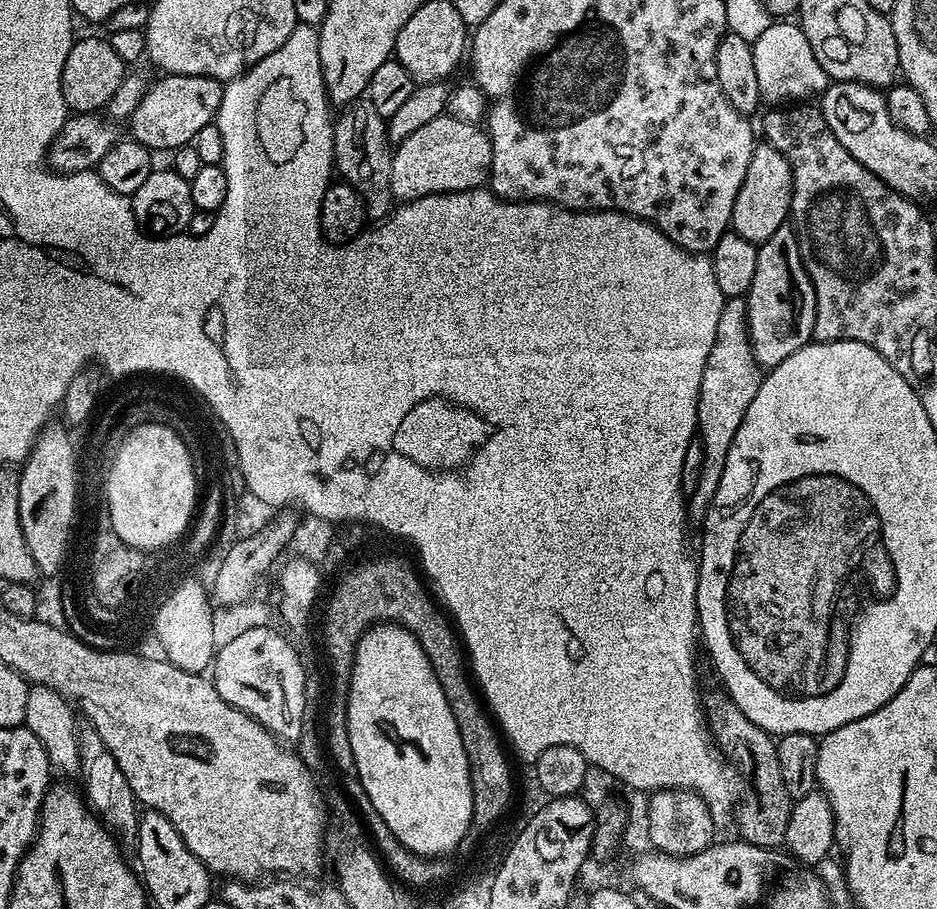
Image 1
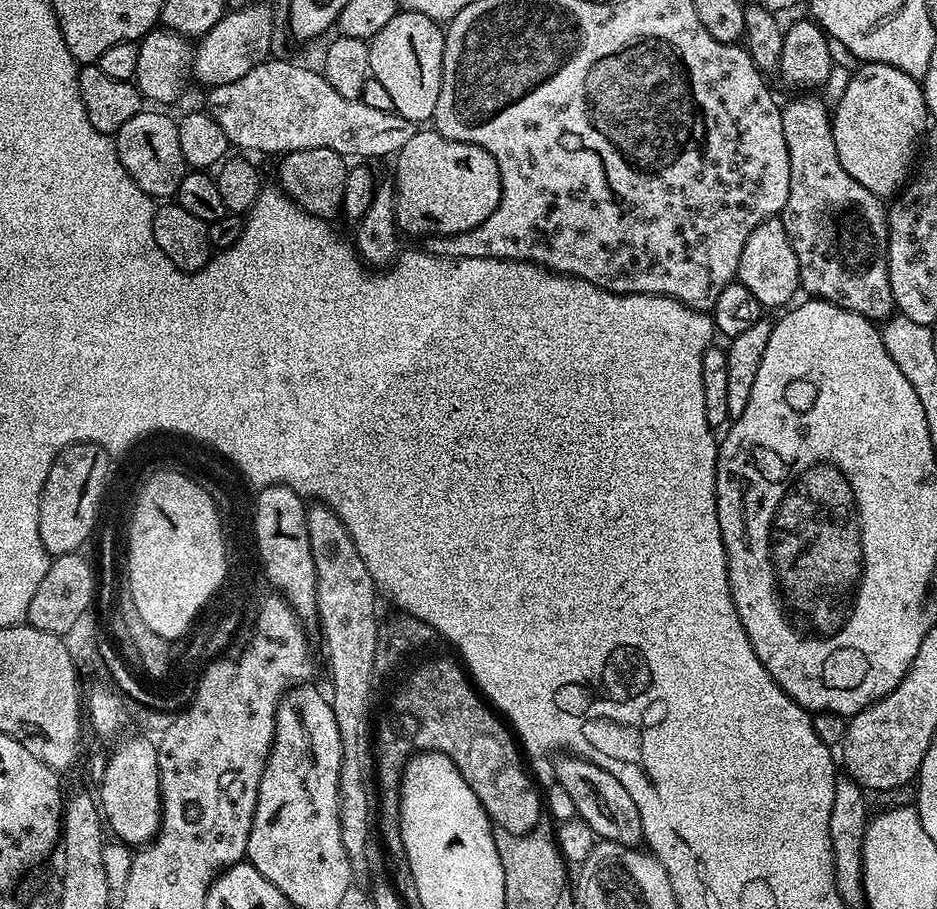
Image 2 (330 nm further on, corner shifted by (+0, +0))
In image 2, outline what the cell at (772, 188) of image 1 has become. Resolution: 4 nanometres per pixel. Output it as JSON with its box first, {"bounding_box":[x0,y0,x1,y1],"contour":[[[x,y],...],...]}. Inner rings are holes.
{"bounding_box":[736,218,801,309],"contour":[[[773,218],[762,222],[754,230],[754,234],[746,238],[736,275],[739,284],[746,286],[746,290],[750,290],[750,294],[754,294],[754,298],[758,298],[765,309],[783,309],[793,303],[792,295],[801,291],[798,254],[794,254],[794,246],[790,246],[783,219]]]}

